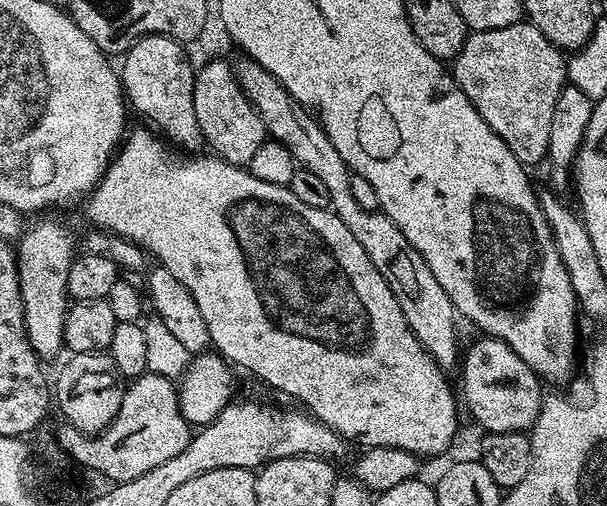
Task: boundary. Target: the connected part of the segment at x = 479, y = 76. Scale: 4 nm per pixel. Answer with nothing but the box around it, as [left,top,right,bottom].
[451,22,567,166]

